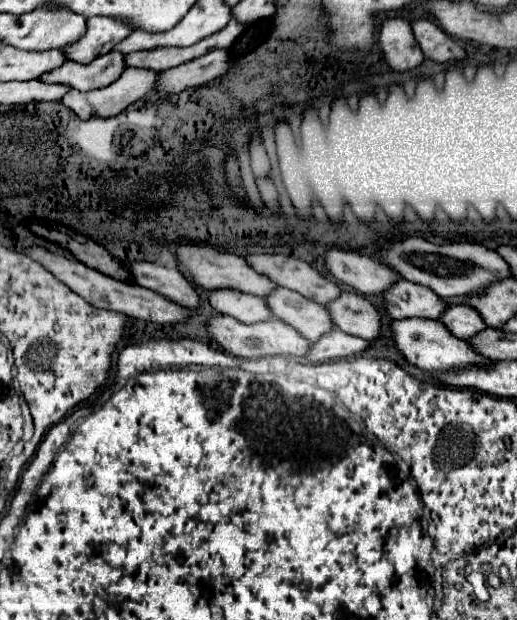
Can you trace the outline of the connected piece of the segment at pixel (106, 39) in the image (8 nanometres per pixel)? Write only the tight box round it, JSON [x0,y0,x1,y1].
[61,16,129,64]

